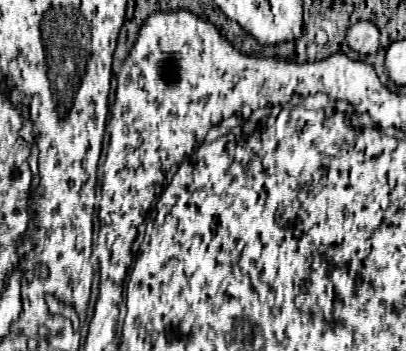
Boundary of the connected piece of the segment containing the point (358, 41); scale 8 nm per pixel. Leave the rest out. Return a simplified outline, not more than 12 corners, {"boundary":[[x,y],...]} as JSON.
{"boundary":[[371,21],[347,29],[347,43],[357,53],[379,49],[379,29]]}

